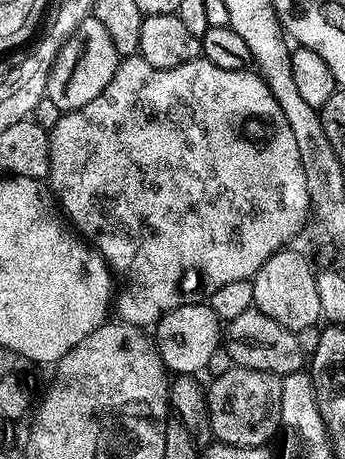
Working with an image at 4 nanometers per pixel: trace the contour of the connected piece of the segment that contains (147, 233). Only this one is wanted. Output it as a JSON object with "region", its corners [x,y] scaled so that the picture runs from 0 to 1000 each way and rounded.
{"region":[[[368,122],[328,157],[328,174],[304,183],[304,200],[281,218],[258,218],[246,235],[174,246],[165,270],[142,285],[142,412],[203,490],[272,542],[284,545],[310,586],[339,608],[339,638],[328,649],[328,675],[377,710],[446,712],[449,704],[501,671],[536,662],[588,658],[594,643],[629,636],[629,627],[675,610],[736,608],[739,595],[809,545],[841,538],[867,499],[896,484],[901,438],[890,425],[884,366],[872,357],[872,331],[861,331],[861,305],[849,305],[849,279],[814,244],[814,227],[791,218],[768,174],[736,150],[655,153],[629,148],[586,122],[548,131],[548,139],[513,139],[513,148],[443,148],[414,126]]]}

